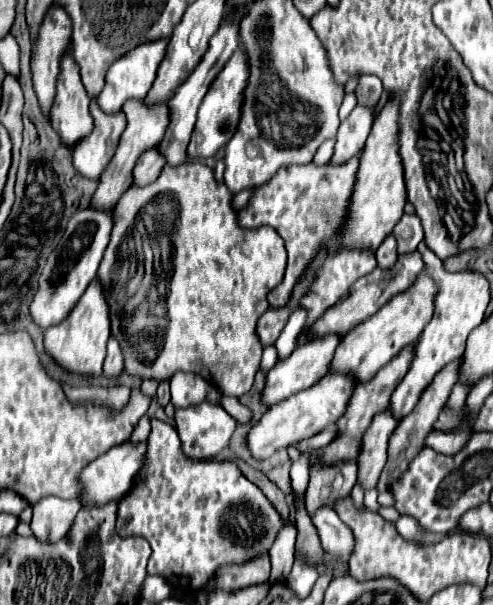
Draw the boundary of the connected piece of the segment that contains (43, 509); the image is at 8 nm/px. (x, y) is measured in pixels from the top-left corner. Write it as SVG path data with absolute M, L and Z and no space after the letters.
M55 496L41 498L33 506L33 520L31 520L31 530L39 542L57 542L61 540L77 512L81 508L79 500L61 500Z

